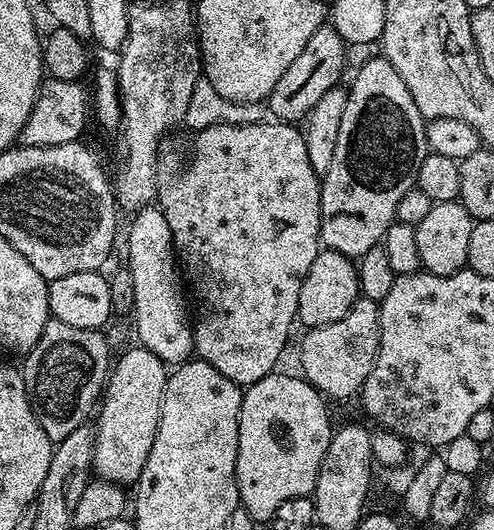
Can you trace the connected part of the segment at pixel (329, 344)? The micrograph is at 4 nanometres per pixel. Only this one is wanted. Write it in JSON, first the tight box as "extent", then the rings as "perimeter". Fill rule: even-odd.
{"extent":[299,296,379,397],"perimeter":[[[364,296],[353,302],[345,318],[320,328],[308,328],[299,344],[299,364],[303,379],[324,397],[351,396],[362,389],[379,353],[379,301]]]}

